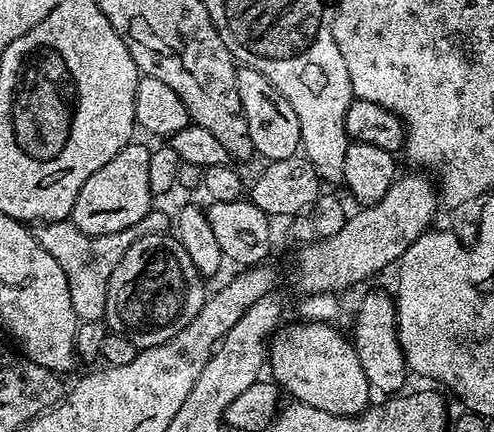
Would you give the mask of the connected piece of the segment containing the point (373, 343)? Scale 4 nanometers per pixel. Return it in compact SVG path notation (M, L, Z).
M367 293L360 299L359 310L355 313L353 344L357 359L361 359L361 371L365 371L365 379L376 394L395 395L404 388L409 370L399 342L399 314L392 294L390 297L387 293Z

